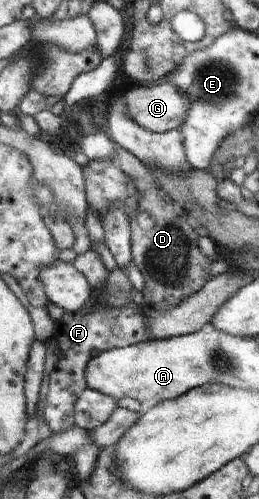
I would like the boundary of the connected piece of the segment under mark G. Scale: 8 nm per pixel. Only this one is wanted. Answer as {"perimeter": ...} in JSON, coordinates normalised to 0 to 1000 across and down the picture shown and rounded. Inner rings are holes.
{"perimeter":[[[641,160],[579,172],[514,172],[483,198],[510,236],[591,267],[695,259],[745,206],[714,184]]]}

